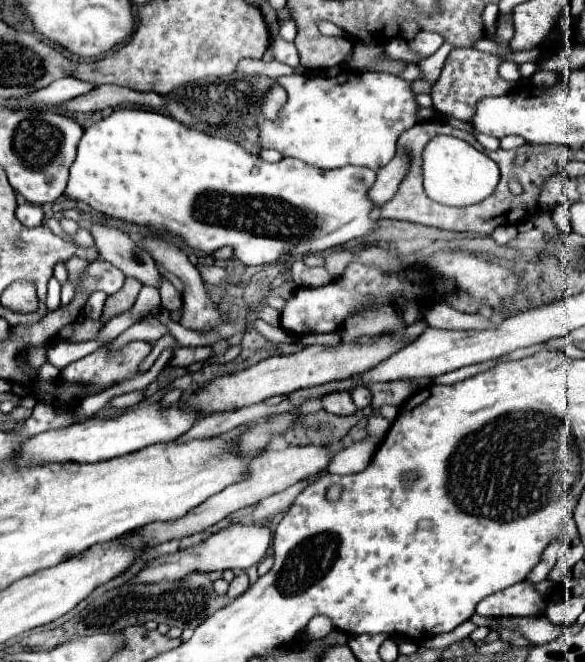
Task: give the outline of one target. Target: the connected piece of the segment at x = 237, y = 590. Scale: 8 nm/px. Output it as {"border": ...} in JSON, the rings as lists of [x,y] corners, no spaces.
{"border":[[[242,573],[242,575],[238,575],[238,577],[234,577],[234,581],[230,583],[230,587],[228,587],[228,597],[238,597],[238,595],[242,595],[246,589],[250,587],[250,581],[248,581],[248,577]]]}

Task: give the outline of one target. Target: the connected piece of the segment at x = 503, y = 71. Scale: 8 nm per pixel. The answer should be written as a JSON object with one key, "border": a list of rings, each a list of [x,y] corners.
{"border":[[[504,61],[498,69],[498,75],[506,81],[518,81],[520,79],[520,73],[518,73],[518,65],[512,63],[512,61]]]}

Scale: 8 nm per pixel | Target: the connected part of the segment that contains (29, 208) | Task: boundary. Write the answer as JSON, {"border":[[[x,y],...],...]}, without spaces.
{"border":[[[24,203],[24,205],[18,205],[16,217],[18,217],[18,221],[20,221],[22,225],[26,225],[26,227],[38,227],[38,225],[42,225],[44,211],[42,211],[40,205]]]}

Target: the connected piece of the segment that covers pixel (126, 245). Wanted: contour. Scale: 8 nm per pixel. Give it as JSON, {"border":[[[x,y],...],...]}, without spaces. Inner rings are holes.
{"border":[[[94,223],[90,227],[90,233],[104,261],[124,271],[126,277],[136,277],[144,285],[160,287],[162,277],[156,269],[154,259],[138,243],[134,243],[128,233],[102,223]]]}

